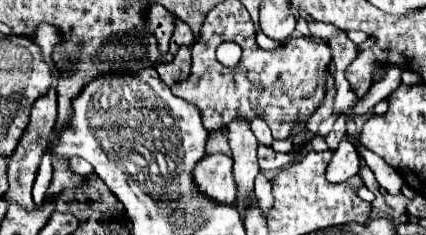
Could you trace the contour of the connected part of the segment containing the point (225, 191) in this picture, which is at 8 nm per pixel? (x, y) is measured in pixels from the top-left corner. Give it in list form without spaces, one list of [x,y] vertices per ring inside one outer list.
[[[225,154],[203,156],[201,162],[193,168],[193,182],[199,192],[205,192],[217,204],[233,204],[235,202],[235,182],[231,174],[233,160]]]

